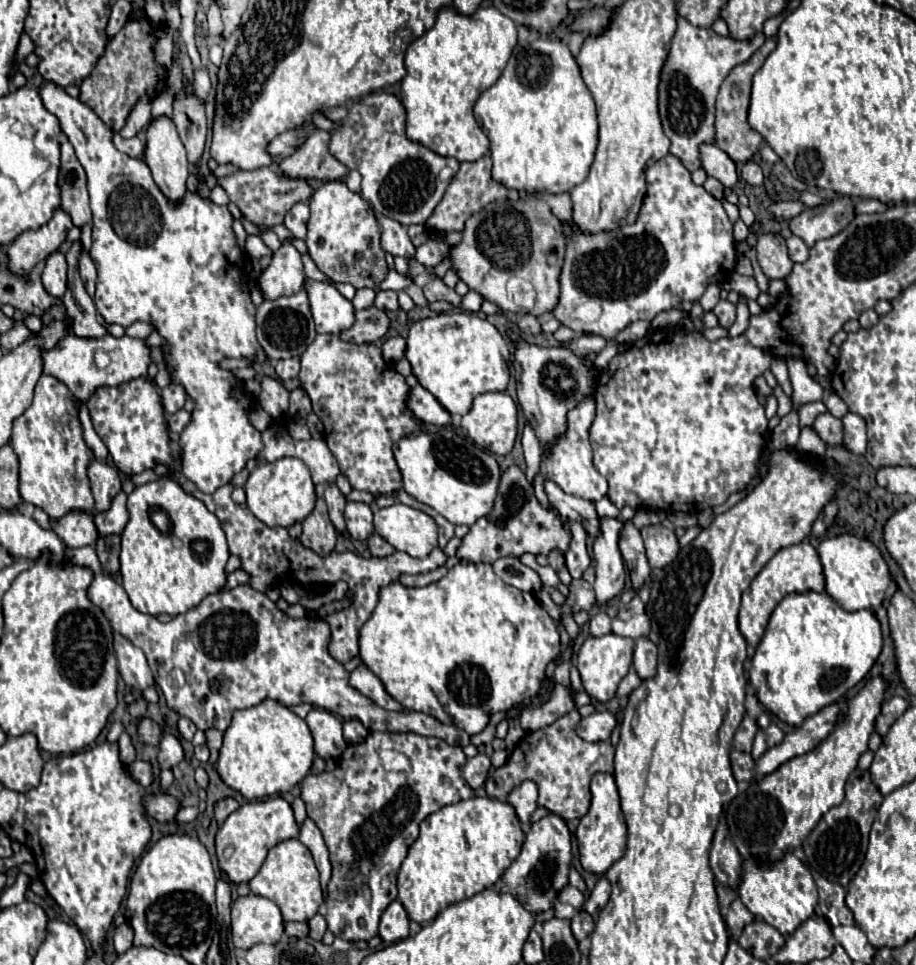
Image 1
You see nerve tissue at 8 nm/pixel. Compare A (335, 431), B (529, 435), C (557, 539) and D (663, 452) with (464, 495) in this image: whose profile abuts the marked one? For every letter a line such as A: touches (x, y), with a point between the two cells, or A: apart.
A: touches (395, 458)
B: apart
C: touches (493, 500)
D: apart

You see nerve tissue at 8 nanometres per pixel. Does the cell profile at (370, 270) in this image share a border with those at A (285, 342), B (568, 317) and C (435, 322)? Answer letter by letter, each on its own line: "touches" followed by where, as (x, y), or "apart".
A: apart
B: apart
C: apart

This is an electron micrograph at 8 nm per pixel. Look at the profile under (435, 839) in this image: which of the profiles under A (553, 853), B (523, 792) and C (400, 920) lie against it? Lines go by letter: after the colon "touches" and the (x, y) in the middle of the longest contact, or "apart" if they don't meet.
A: touches (518, 855)
B: touches (515, 814)
C: touches (404, 908)

